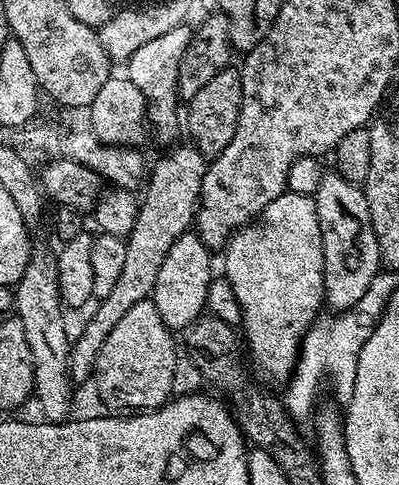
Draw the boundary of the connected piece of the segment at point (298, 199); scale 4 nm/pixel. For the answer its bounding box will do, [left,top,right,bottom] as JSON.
[223,190,322,384]

